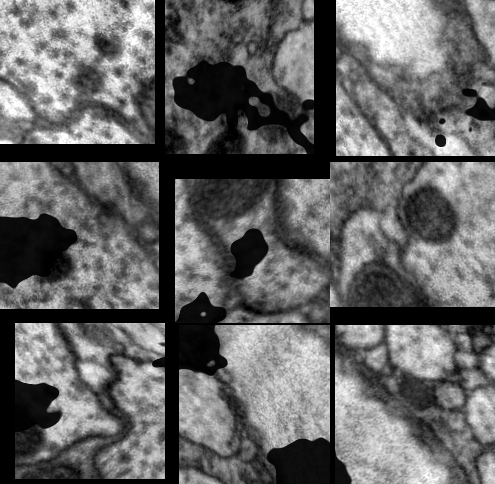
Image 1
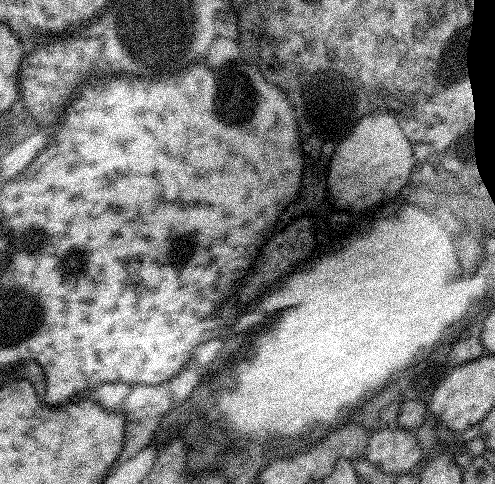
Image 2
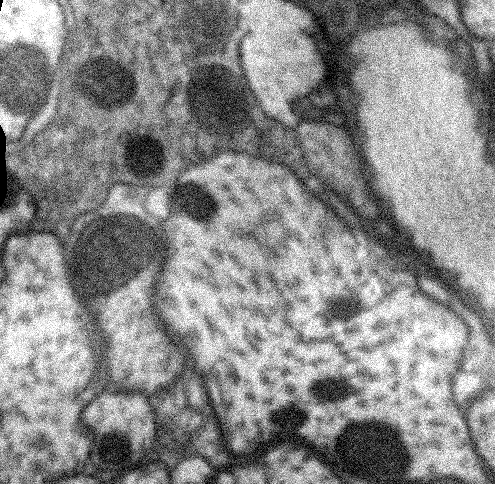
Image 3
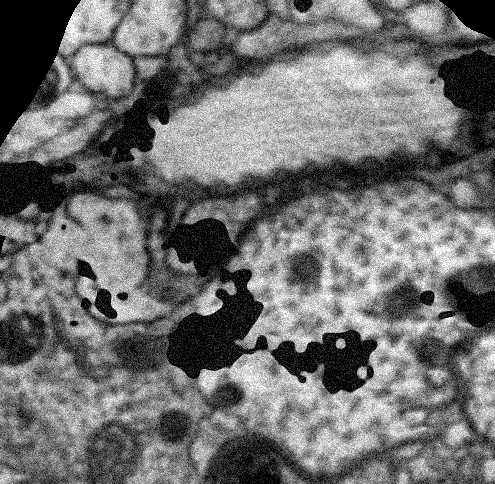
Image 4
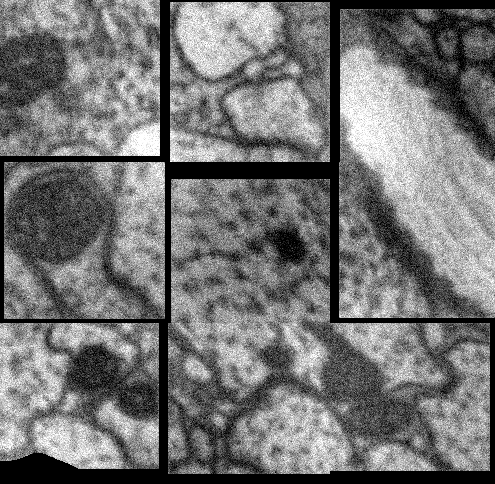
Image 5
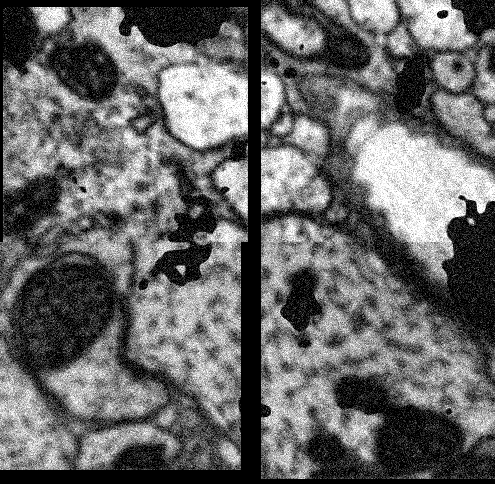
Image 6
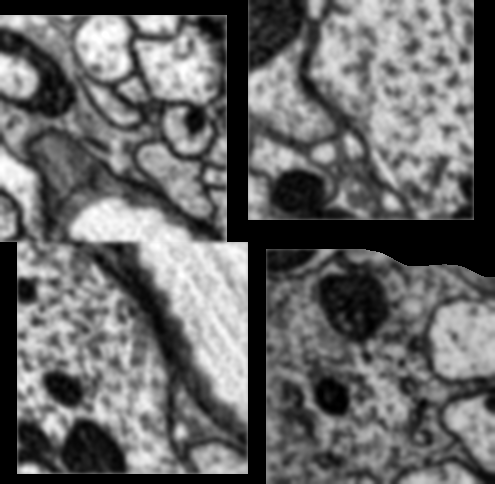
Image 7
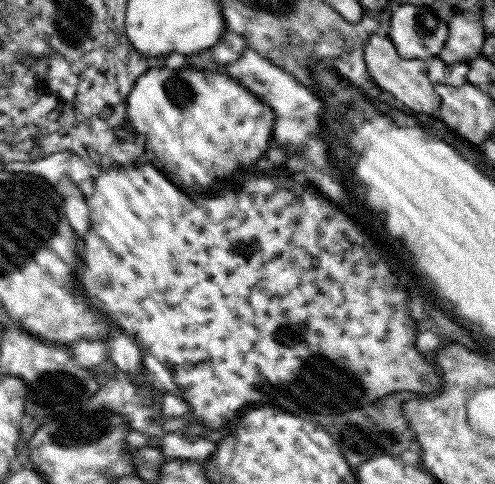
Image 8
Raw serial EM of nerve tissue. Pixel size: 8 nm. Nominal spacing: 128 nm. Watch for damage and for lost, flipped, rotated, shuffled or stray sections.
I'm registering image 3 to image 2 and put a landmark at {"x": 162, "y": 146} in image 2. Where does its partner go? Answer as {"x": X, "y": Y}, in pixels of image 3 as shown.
{"x": 229, "y": 276}

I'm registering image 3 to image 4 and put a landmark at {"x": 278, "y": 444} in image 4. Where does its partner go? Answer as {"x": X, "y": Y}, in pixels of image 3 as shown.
{"x": 175, "y": 254}

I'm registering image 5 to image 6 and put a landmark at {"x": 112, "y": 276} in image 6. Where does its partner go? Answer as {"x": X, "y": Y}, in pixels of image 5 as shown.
{"x": 107, "y": 189}

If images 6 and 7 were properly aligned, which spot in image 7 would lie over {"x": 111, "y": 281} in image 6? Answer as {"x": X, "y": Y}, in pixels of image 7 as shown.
{"x": 297, "y": 3}

